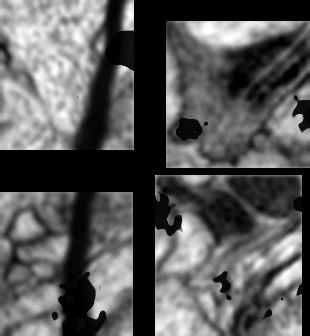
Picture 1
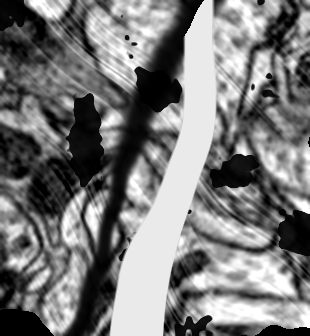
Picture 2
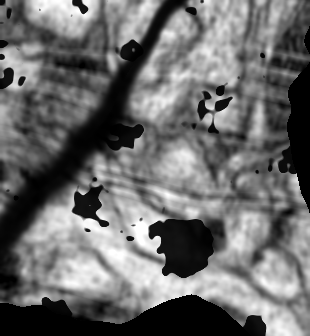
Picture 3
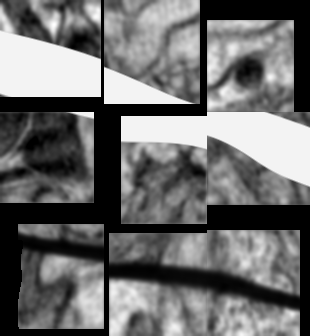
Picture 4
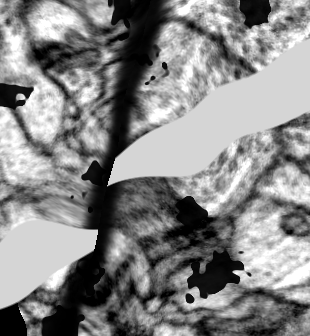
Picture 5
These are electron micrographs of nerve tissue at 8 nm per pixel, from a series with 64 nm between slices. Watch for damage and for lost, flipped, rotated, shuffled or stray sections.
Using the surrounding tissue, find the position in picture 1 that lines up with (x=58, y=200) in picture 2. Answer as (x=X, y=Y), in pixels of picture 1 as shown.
(x=214, y=226)

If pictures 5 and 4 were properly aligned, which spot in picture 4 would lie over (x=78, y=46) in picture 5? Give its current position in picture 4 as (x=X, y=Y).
(x=269, y=92)

